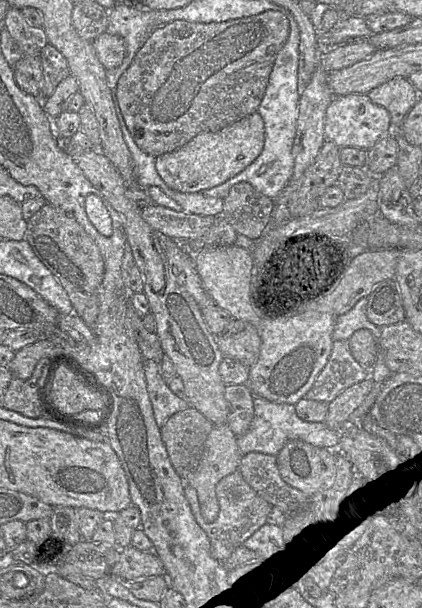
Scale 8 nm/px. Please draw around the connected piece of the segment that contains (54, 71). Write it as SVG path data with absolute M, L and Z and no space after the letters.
M49 43L43 48L40 57L42 66L41 95L42 99L46 99L71 72L63 54Z

